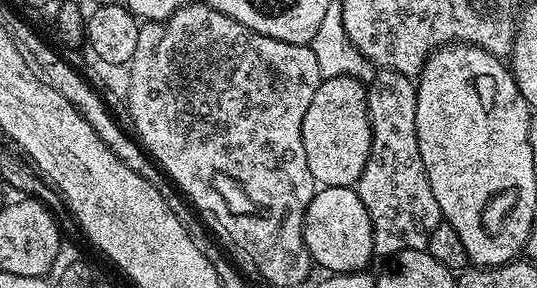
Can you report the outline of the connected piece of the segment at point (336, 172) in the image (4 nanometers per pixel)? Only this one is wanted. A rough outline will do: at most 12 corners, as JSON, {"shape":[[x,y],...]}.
{"shape":[[323,78],[302,140],[319,188],[354,187],[372,145],[366,87]]}

